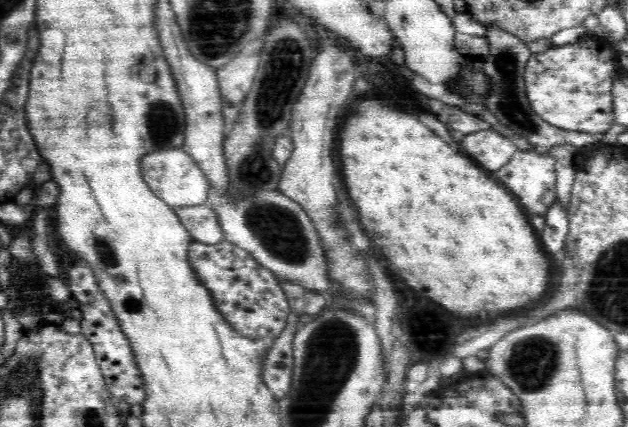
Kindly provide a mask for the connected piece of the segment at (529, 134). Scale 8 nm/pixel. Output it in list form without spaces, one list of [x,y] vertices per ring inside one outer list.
[[[488,27],[486,29],[485,39],[487,40],[490,52],[488,56],[482,60],[483,68],[486,75],[489,76],[493,83],[492,94],[489,95],[488,104],[485,104],[488,112],[494,114],[497,120],[508,130],[514,134],[528,139],[532,145],[544,146],[547,150],[559,145],[572,145],[576,150],[590,149],[591,145],[597,144],[596,133],[583,133],[578,131],[564,131],[555,127],[553,124],[542,120],[540,116],[532,112],[528,100],[526,100],[526,88],[524,88],[524,72],[526,62],[530,58],[532,52],[528,49],[528,45],[522,42],[522,39],[515,38],[512,34],[507,34],[499,28]]]

